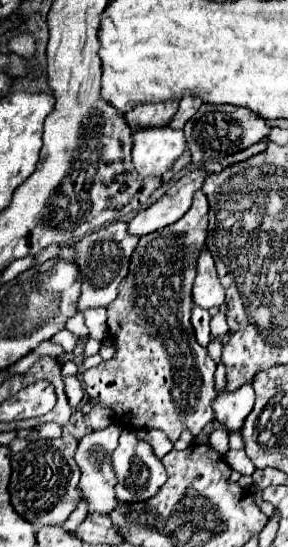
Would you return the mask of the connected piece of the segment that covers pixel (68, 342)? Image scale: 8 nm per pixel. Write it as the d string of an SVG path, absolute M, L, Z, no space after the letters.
M59 330L55 336L53 336L53 342L57 342L57 344L61 344L63 348L65 348L65 352L71 352L73 348L75 348L75 342L77 338L75 338L75 334L73 332L69 332L69 330Z

